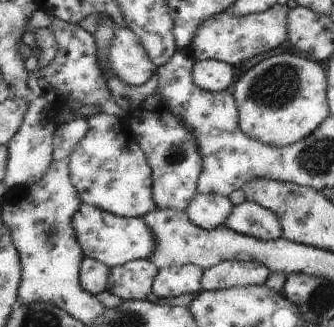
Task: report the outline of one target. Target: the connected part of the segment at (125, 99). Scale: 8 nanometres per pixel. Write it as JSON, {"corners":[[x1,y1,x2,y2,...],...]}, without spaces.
{"corners":[[155,73,145,84,139,86,126,85,122,81,119,81,117,77,108,77,106,83,110,96,114,103,116,103,116,106,129,112,137,109,140,102,154,93,158,86,155,79,157,76]]}

